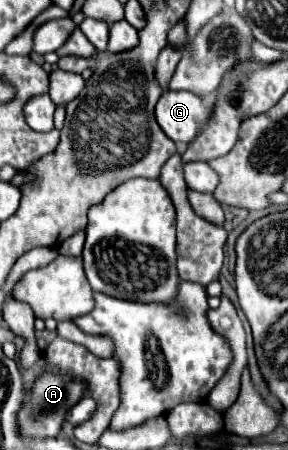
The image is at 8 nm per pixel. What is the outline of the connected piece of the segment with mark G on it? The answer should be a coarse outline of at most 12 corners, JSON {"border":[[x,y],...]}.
{"border":[[164,90],[156,120],[174,142],[192,142],[214,104]]}

